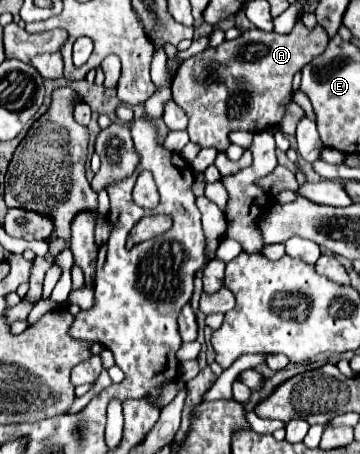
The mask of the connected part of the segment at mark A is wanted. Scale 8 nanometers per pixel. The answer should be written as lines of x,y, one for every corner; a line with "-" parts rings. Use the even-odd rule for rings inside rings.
298,21
296,27
286,35
266,33
254,27
232,41
224,41
214,49
206,49
200,55
184,59
176,79
172,81
172,97
174,97
174,103
178,103
190,119
188,121
190,141
200,147
214,147
218,151
224,151
230,147
232,131
260,133
274,125
280,125
280,121
286,115
286,107
292,103
294,75
306,63
310,63
316,55
322,55
326,45
328,45
328,35
322,31
322,27
316,27
310,31
304,27
302,21

